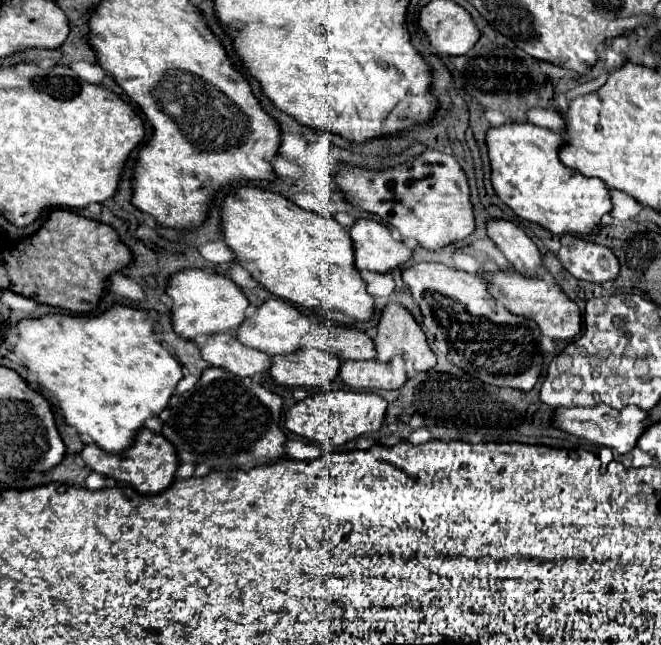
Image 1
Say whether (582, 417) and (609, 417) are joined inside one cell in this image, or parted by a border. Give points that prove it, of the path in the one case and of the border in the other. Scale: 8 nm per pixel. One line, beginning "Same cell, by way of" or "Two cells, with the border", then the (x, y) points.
Same cell, by way of (595, 417), (605, 419)

